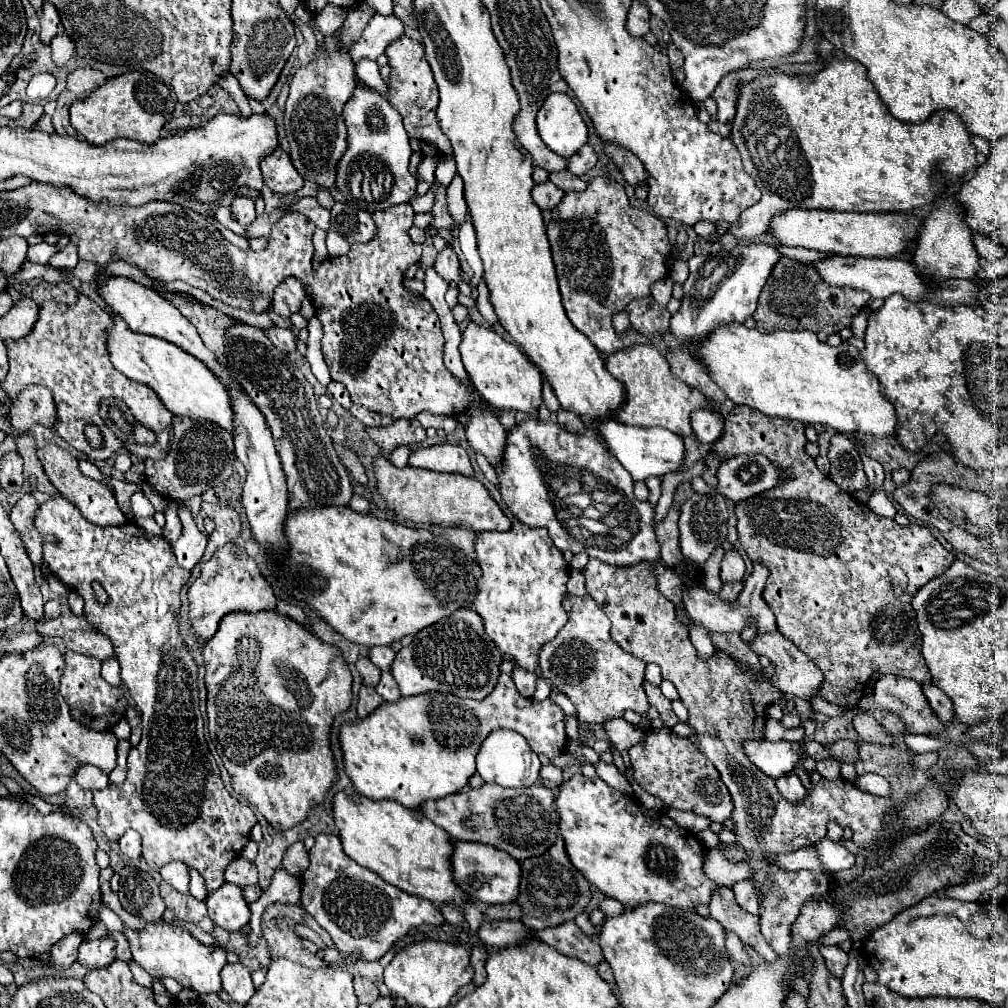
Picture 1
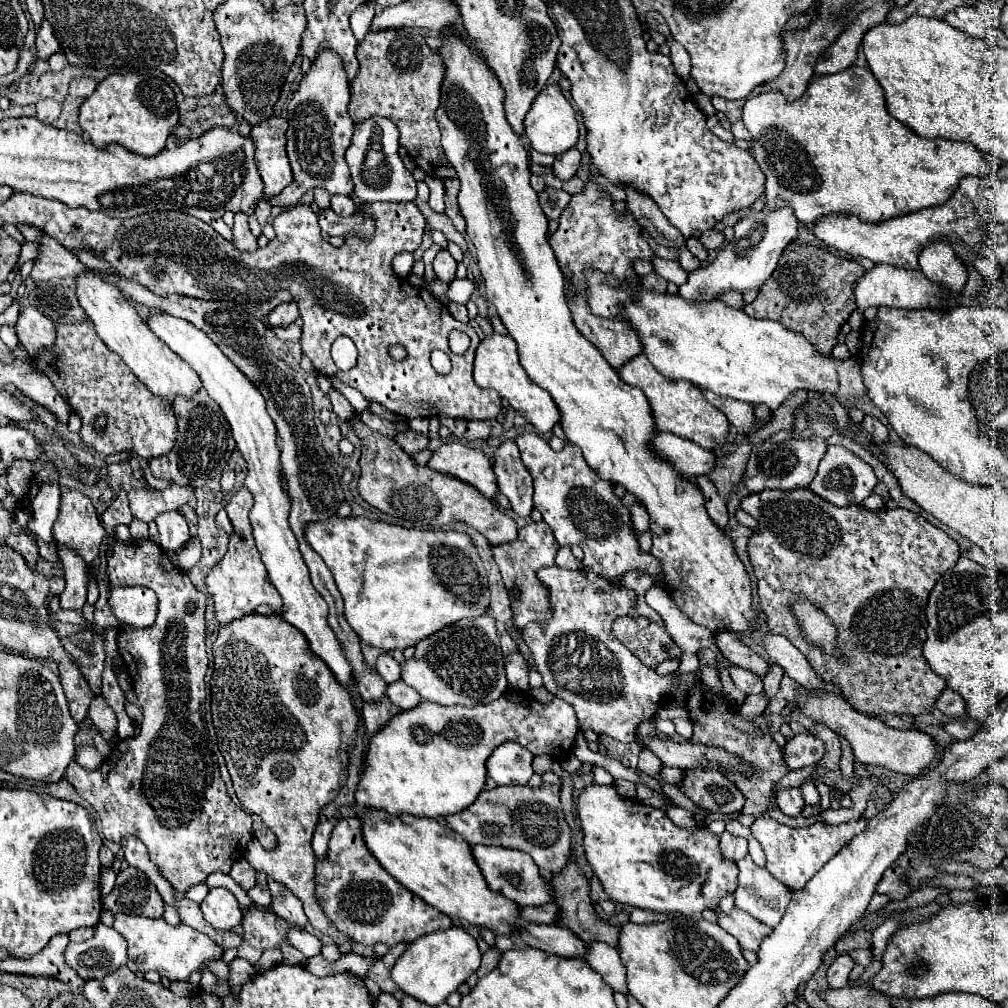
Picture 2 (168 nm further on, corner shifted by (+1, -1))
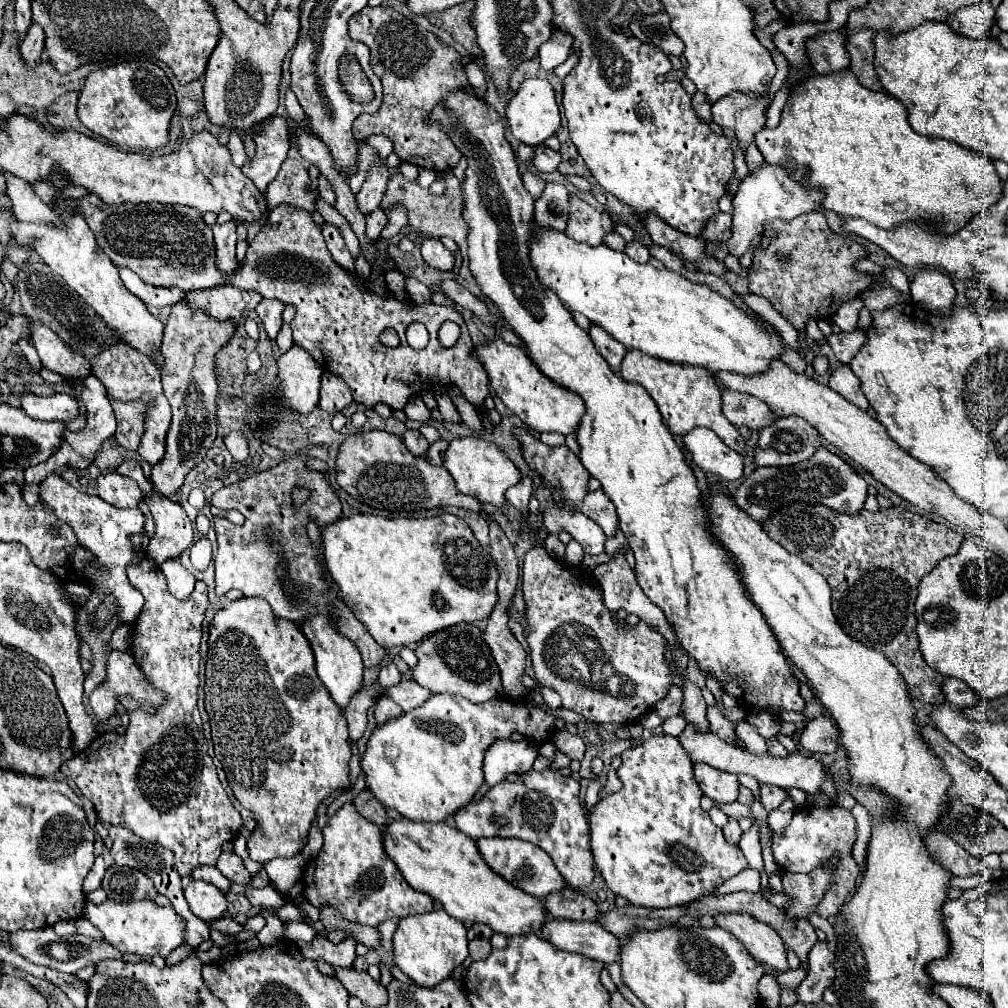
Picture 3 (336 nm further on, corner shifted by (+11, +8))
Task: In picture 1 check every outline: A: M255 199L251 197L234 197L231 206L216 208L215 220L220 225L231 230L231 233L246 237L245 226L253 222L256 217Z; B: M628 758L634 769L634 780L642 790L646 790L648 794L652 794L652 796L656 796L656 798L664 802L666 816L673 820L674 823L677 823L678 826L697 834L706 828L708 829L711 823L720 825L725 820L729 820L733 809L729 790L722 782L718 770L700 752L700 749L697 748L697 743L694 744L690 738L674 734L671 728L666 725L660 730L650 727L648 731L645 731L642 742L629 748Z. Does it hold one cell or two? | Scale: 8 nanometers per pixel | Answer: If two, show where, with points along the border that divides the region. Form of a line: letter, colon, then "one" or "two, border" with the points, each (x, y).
A: two, border (231, 207), (232, 216), (244, 226)
B: two, border (665, 808), (693, 811), (705, 816), (711, 822)

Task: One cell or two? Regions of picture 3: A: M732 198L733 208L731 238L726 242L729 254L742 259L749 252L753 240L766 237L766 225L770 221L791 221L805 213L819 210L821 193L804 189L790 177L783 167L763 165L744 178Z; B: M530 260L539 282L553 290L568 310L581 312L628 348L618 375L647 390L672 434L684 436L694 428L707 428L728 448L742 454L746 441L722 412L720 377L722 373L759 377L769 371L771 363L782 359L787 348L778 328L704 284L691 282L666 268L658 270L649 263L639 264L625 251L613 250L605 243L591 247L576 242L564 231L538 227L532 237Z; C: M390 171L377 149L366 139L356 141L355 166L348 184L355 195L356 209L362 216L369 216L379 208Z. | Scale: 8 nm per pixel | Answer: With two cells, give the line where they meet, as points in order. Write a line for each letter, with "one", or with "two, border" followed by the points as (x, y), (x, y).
A: one
B: two, border (628, 350), (635, 348), (670, 364), (702, 368), (718, 382)
C: two, border (381, 160), (369, 171), (356, 194)

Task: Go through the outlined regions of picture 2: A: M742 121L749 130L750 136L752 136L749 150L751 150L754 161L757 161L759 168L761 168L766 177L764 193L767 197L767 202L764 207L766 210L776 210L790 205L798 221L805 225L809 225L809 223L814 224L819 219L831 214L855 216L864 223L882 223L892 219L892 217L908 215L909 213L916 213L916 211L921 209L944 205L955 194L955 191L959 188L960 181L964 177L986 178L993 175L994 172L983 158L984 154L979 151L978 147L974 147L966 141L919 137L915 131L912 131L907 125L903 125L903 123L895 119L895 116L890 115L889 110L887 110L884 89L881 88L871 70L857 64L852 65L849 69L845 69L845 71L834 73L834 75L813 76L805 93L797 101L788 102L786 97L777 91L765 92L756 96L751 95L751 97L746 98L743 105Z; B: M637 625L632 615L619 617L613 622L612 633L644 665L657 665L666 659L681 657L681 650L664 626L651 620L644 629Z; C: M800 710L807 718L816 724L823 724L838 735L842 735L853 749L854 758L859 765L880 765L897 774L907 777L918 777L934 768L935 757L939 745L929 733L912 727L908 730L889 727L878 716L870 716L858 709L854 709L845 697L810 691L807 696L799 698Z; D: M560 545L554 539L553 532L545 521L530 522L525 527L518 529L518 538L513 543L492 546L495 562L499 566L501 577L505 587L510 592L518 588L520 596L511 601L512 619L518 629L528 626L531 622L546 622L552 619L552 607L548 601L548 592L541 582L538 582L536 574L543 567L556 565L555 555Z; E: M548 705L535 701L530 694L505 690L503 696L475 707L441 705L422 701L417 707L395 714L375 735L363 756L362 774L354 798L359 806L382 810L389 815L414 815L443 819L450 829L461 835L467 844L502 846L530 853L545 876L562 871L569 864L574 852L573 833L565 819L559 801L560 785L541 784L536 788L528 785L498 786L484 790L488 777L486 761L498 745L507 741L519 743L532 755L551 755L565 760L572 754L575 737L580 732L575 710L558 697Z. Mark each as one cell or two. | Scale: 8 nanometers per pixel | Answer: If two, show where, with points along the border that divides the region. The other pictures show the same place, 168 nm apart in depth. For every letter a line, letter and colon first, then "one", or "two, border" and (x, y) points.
A: one
B: one
C: one
D: one
E: two, border (484, 790), (462, 810), (448, 814), (443, 819)

